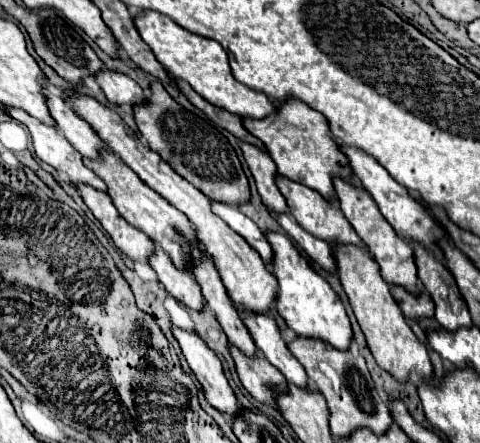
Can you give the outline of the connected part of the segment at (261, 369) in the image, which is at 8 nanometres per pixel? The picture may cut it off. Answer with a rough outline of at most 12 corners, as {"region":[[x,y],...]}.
{"region":[[228,349],[244,389],[260,403],[274,403],[284,375],[262,353],[246,357]]}

